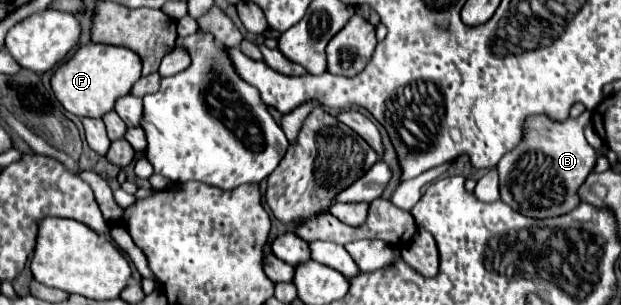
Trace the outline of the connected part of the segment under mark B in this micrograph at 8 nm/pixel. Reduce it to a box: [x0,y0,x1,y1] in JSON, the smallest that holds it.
[496,111,596,219]

